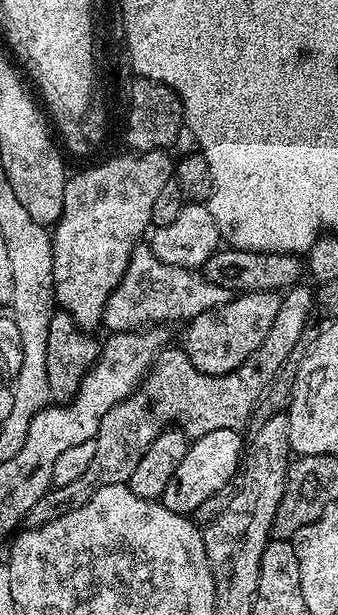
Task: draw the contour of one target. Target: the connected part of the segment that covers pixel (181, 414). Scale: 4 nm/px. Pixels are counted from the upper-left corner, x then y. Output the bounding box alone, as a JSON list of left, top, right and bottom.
[26,286,317,527]

